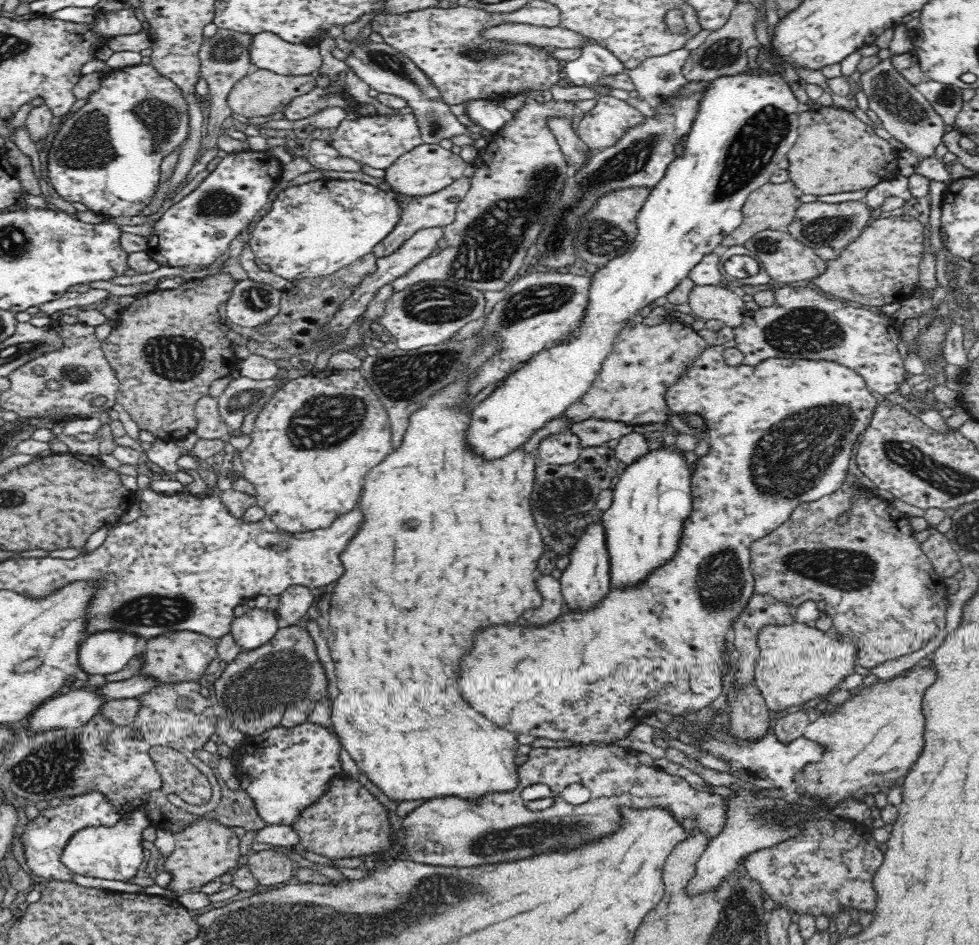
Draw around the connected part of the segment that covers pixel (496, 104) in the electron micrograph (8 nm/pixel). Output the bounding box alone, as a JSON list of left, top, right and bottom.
[462,98,514,133]

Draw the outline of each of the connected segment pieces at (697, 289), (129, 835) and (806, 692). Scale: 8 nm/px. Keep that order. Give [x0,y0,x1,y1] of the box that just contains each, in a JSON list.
[[688,284,745,327],[60,808,151,882],[756,623,856,712]]

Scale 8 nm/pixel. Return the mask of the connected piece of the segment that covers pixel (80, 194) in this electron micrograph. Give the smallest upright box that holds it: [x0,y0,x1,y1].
[47,64,190,220]

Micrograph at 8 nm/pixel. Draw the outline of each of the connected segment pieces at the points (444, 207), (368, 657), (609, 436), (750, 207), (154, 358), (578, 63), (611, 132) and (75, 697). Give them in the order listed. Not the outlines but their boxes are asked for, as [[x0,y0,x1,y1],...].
[[373,177,470,258],[324,328,544,802],[569,419,634,446],[722,182,801,246],[101,273,237,442],[563,39,625,84],[575,96,648,151],[26,689,104,736]]

